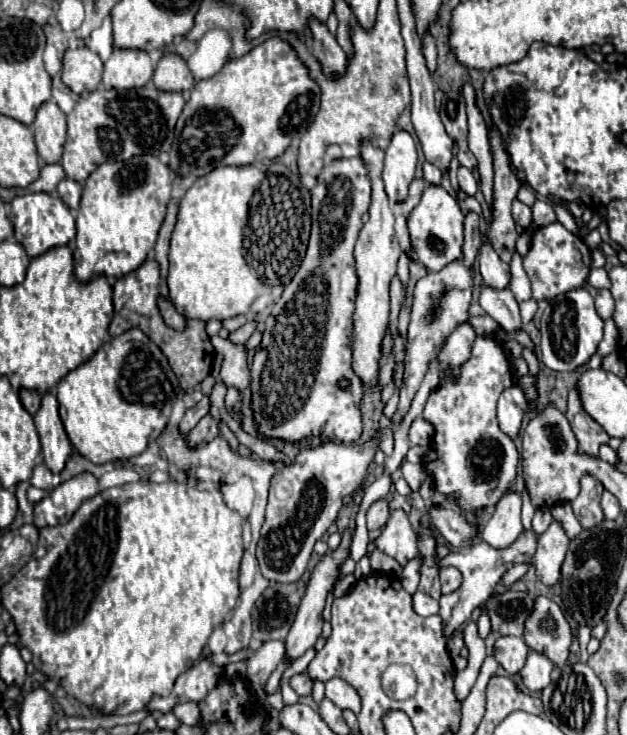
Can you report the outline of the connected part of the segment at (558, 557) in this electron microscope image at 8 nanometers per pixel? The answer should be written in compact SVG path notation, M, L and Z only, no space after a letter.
M553 521L549 529L539 537L537 551L533 557L533 565L537 569L537 577L545 585L553 585L561 579L561 563L565 559L569 547L569 537L559 521Z

